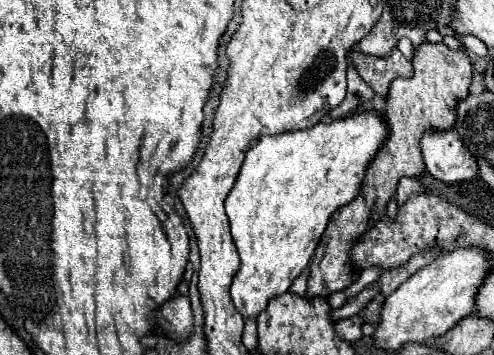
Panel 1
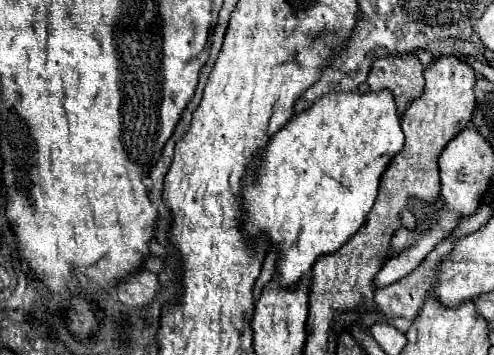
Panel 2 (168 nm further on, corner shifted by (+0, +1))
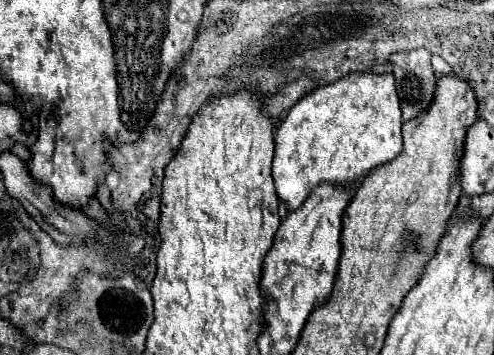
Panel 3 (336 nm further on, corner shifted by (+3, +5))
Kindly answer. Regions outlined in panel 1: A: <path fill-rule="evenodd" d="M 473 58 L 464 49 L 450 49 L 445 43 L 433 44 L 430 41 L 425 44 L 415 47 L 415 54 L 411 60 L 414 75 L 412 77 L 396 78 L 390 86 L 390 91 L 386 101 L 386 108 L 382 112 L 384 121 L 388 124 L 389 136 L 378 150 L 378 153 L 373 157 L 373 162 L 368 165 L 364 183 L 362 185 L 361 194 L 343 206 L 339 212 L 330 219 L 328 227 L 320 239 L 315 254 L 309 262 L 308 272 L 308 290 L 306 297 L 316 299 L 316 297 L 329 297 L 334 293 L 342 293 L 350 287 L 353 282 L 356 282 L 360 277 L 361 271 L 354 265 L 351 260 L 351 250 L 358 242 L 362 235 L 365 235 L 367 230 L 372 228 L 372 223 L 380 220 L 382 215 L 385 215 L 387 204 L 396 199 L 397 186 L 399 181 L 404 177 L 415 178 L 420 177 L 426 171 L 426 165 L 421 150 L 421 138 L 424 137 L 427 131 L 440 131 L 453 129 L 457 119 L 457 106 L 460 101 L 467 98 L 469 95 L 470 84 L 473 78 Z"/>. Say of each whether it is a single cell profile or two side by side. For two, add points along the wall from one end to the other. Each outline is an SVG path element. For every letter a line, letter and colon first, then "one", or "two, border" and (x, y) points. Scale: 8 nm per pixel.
A: one

